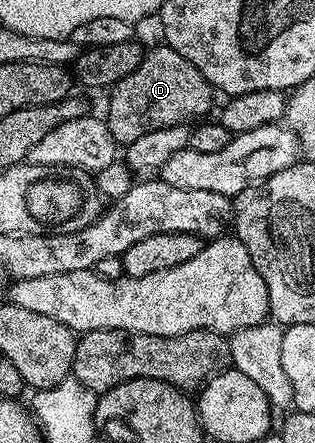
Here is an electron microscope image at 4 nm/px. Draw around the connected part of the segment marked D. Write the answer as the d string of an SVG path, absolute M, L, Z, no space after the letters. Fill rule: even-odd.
M158 44L154 50L145 50L143 60L131 76L123 76L117 86L112 87L109 98L107 121L111 136L118 144L128 144L163 128L193 124L204 119L213 106L215 91L209 81L191 64L183 60L179 52L170 46Z

